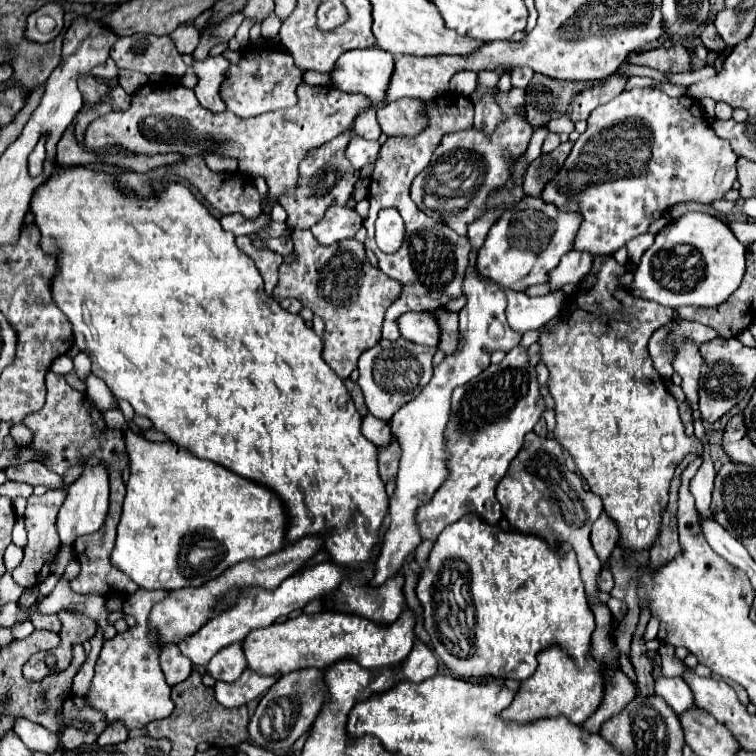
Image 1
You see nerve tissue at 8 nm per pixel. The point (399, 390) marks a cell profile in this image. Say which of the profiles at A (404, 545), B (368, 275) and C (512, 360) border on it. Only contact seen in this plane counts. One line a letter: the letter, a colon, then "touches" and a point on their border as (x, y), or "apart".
A: touches (413, 397)
B: touches (366, 350)
C: apart

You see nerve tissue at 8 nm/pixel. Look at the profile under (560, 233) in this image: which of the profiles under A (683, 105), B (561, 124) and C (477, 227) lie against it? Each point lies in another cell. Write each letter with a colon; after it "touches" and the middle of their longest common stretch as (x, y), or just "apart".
A: touches (566, 210)
B: apart
C: touches (488, 231)

